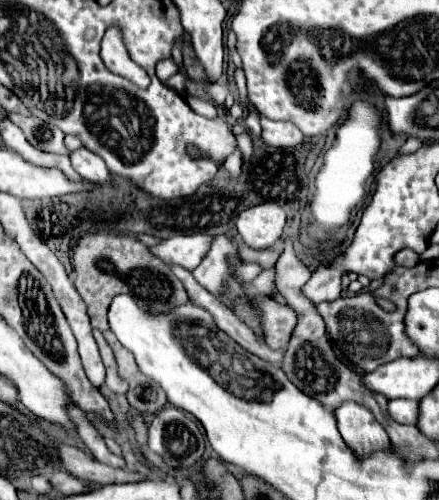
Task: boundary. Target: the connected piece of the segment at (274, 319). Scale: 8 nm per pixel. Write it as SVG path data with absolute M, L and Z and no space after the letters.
M263 298L259 310L261 310L261 324L267 346L273 350L283 350L289 344L299 314L291 306L281 306L271 298Z

